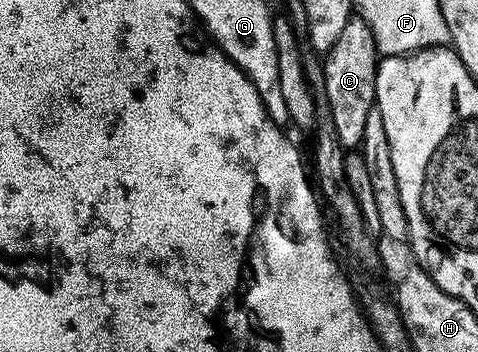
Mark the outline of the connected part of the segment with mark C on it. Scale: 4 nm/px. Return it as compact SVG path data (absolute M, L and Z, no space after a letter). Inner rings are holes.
M359 16L342 28L342 36L334 40L334 48L330 48L323 59L324 91L334 120L334 132L338 132L338 140L345 151L355 151L362 140L362 132L366 132L366 116L370 116L376 100L377 61L374 36Z

